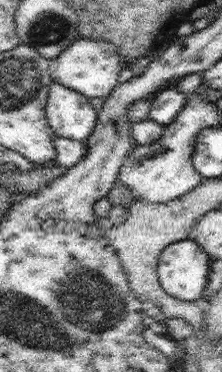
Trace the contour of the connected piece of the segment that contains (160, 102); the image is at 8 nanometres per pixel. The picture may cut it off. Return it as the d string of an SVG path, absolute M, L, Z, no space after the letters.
M170 85L160 90L152 101L151 118L167 127L180 117L187 101L188 97L182 93L178 85Z

